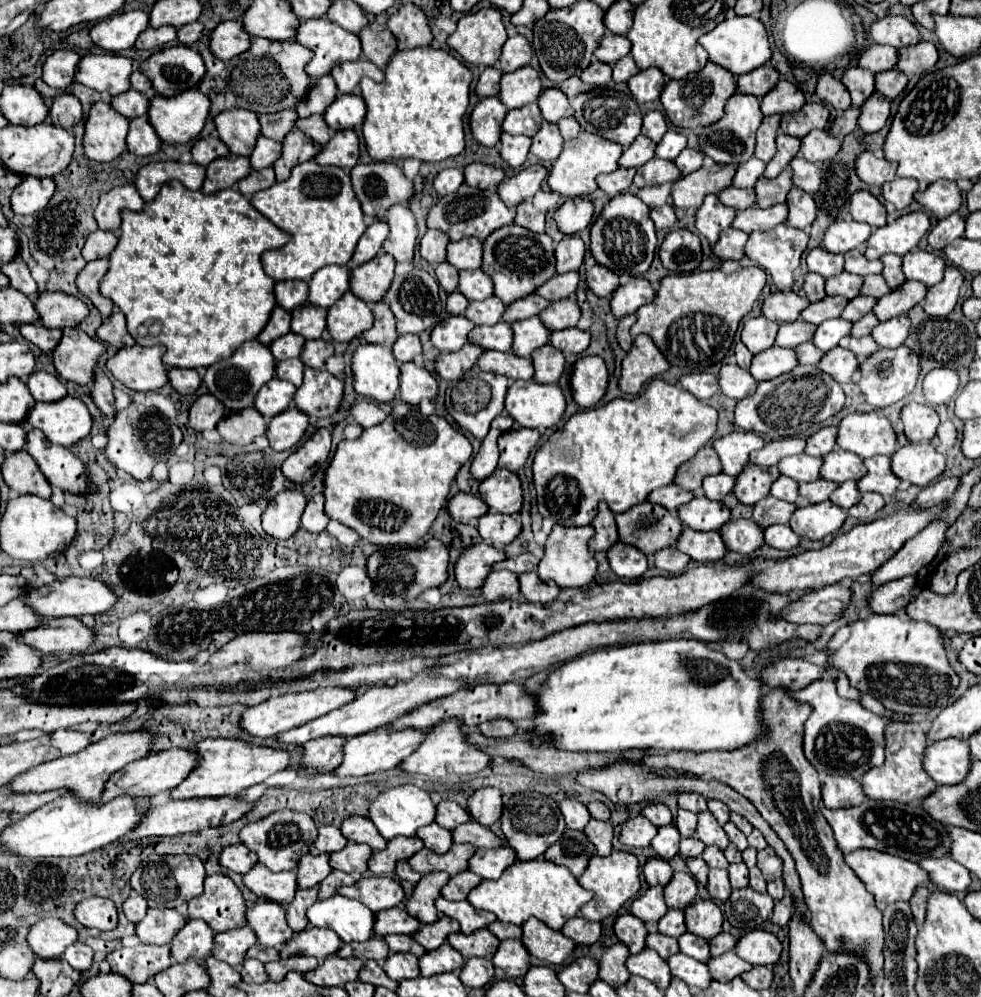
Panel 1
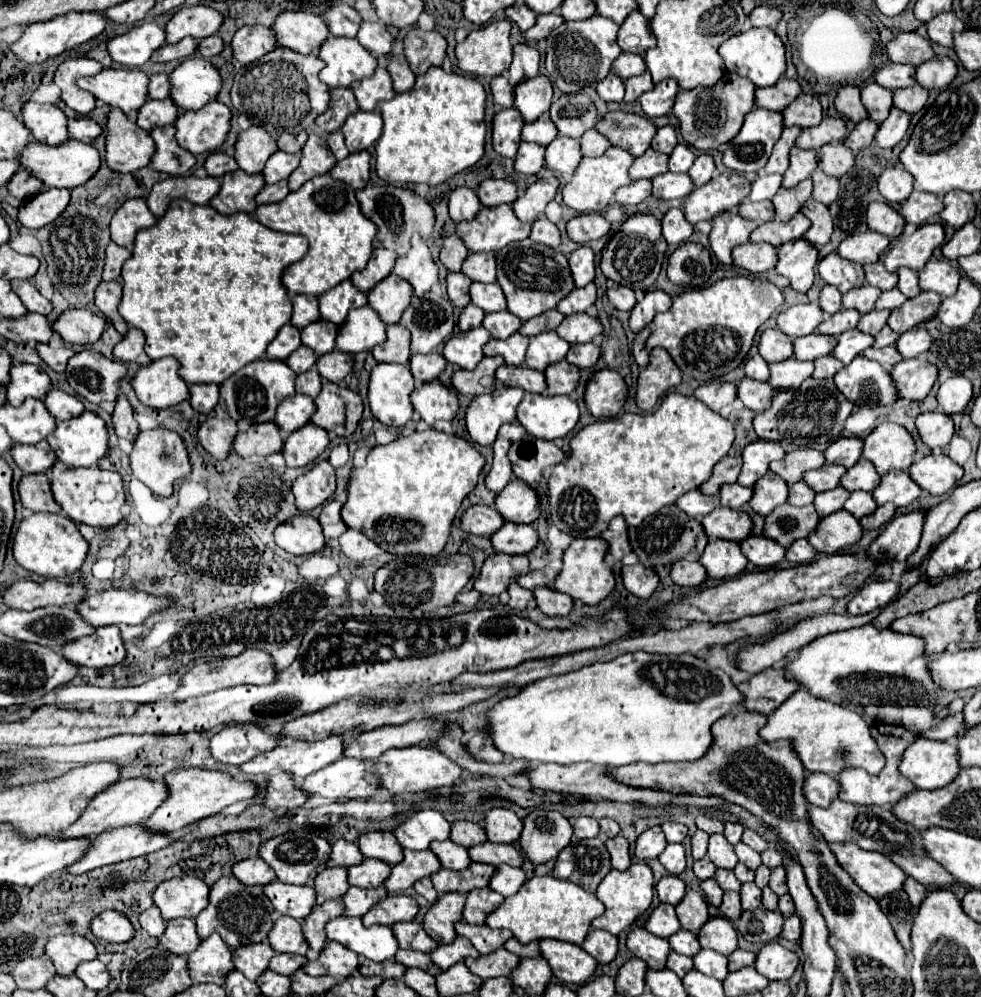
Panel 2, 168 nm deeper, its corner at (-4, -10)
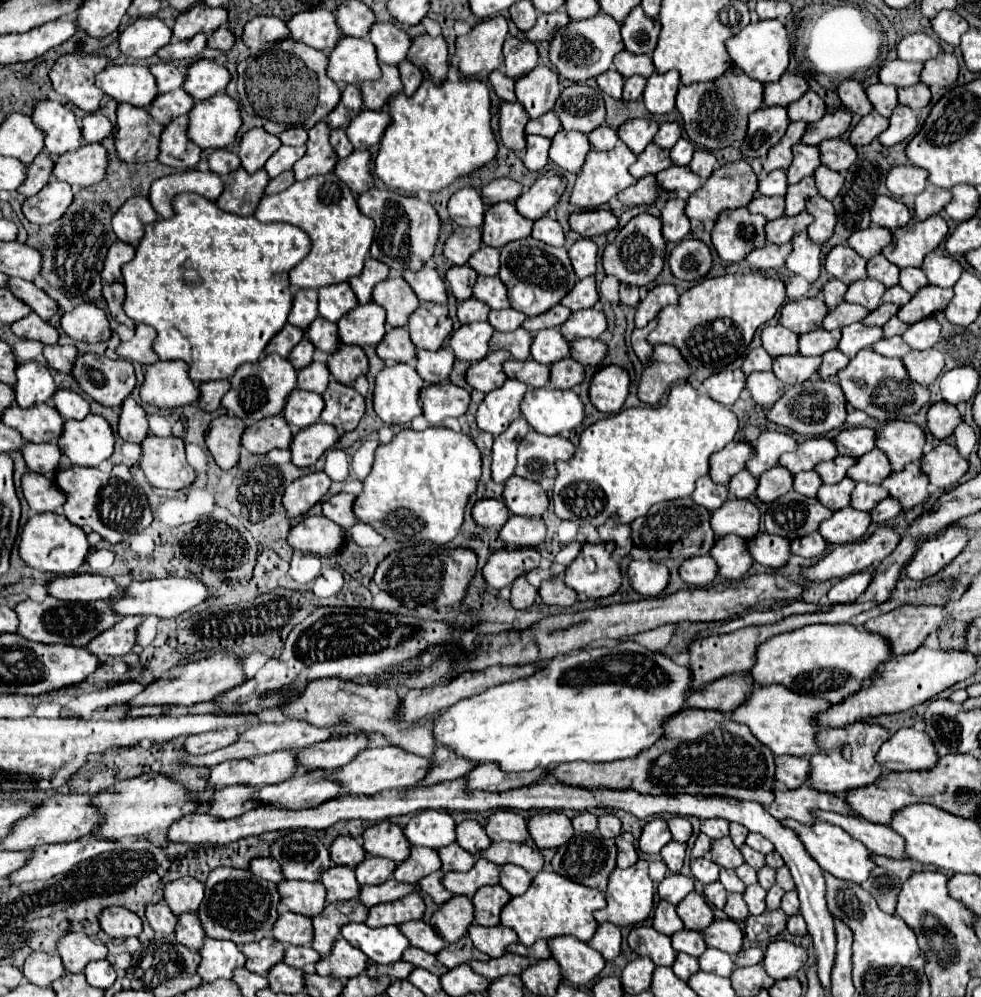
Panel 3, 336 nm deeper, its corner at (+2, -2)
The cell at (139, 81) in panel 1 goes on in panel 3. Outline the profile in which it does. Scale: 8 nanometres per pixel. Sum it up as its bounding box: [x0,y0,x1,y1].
[150,62,184,92]

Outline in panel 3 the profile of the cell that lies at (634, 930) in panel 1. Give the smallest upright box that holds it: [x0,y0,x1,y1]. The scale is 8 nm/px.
[628,926,674,966]

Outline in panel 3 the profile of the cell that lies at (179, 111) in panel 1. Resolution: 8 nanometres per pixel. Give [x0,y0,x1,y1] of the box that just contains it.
[188,94,242,150]

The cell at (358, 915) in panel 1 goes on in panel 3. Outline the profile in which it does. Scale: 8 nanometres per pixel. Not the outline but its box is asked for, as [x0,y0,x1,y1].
[340,922,410,964]

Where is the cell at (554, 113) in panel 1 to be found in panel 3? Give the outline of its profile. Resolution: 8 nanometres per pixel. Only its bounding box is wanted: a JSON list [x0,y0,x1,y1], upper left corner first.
[552,82,606,134]

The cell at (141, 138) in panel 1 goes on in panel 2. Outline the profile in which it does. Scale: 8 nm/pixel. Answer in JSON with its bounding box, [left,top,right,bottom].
[150,124,196,176]

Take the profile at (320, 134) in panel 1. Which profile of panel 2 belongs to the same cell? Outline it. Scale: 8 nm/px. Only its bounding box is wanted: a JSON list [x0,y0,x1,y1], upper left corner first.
[326,132,350,160]

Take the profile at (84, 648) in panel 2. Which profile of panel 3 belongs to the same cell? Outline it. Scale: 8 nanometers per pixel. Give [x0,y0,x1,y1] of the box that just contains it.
[86,616,142,656]

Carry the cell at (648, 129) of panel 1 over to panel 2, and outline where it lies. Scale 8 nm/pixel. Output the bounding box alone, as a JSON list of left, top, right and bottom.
[652,126,678,154]

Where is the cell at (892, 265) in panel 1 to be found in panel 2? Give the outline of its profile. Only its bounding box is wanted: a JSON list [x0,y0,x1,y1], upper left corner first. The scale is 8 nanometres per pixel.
[898,268,920,298]

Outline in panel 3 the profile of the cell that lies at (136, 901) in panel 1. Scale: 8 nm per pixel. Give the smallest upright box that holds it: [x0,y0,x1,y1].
[146,902,176,934]

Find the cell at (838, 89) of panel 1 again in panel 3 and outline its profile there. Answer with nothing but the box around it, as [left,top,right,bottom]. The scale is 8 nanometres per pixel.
[838,80,872,116]

